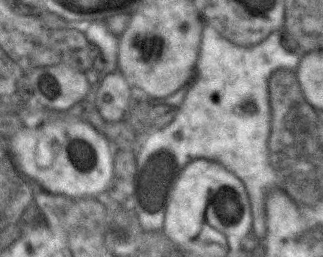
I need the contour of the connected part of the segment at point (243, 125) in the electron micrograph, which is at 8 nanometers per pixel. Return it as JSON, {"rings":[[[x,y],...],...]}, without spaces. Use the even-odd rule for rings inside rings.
{"rings":[[[204,25],[195,73],[187,83],[189,89],[183,103],[178,108],[176,117],[167,127],[156,132],[144,133],[147,135],[140,139],[134,196],[130,203],[124,203],[122,206],[135,212],[144,231],[163,231],[165,212],[178,175],[189,162],[196,159],[208,159],[220,163],[243,182],[251,205],[251,232],[260,241],[265,240],[267,232],[266,196],[275,188],[286,190],[270,163],[268,142],[272,118],[268,81],[271,74],[278,69],[296,71],[302,57],[301,51],[289,52],[284,49],[280,40],[281,31],[275,31],[259,44],[242,47],[222,37],[212,26]]]}

